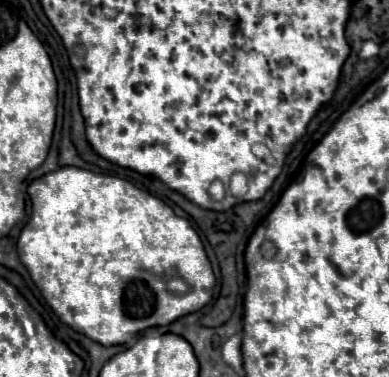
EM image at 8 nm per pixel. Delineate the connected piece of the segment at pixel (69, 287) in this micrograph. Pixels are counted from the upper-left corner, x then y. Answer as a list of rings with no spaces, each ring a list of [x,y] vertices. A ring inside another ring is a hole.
[[[74,166],[36,178],[28,194],[32,200],[32,218],[18,238],[18,256],[48,306],[74,332],[98,344],[116,346],[140,330],[168,326],[212,300],[214,274],[202,240],[190,222],[176,216],[160,198],[136,188],[128,180]]]

